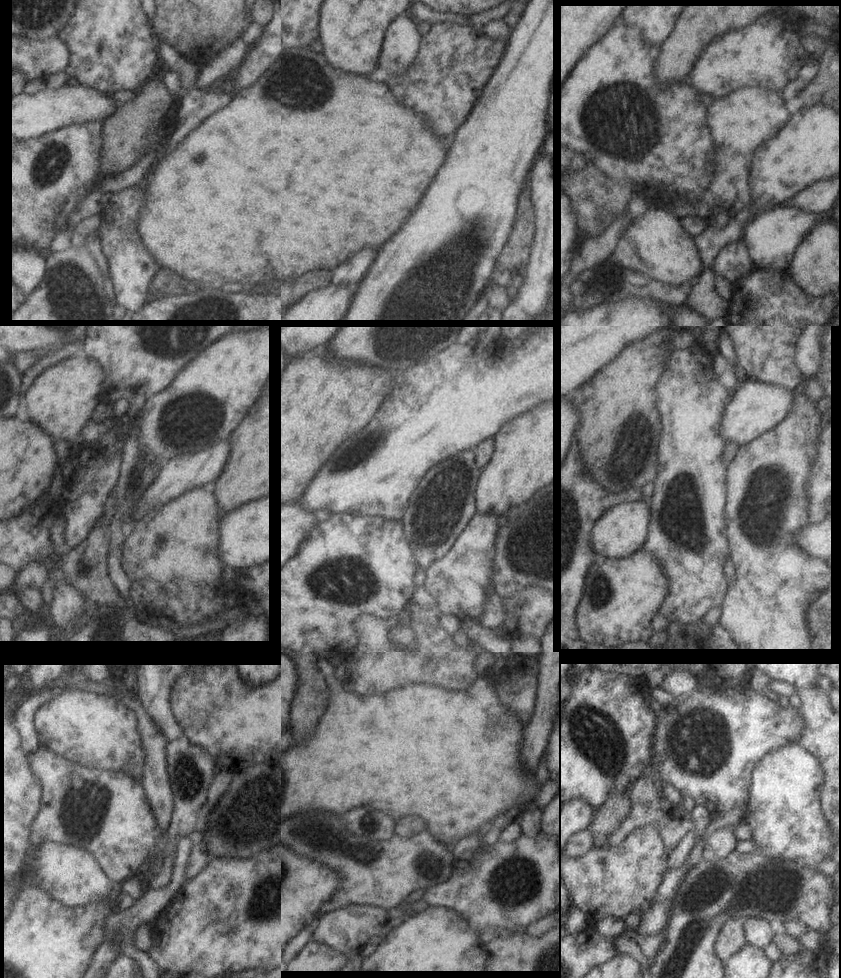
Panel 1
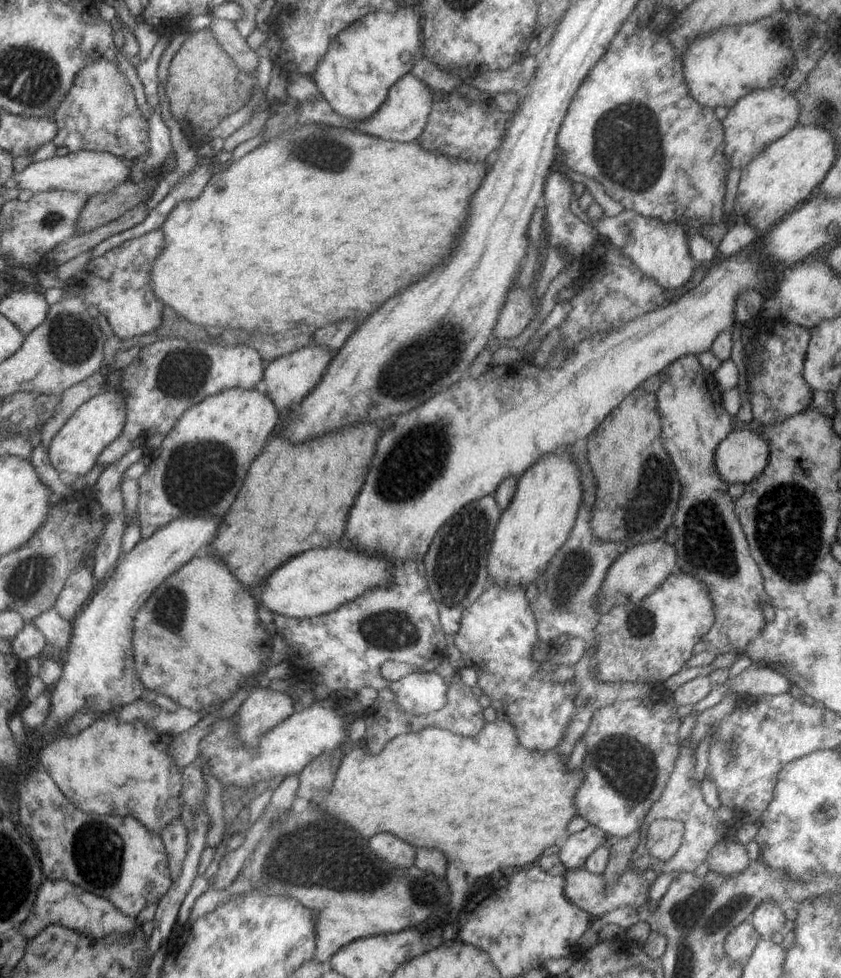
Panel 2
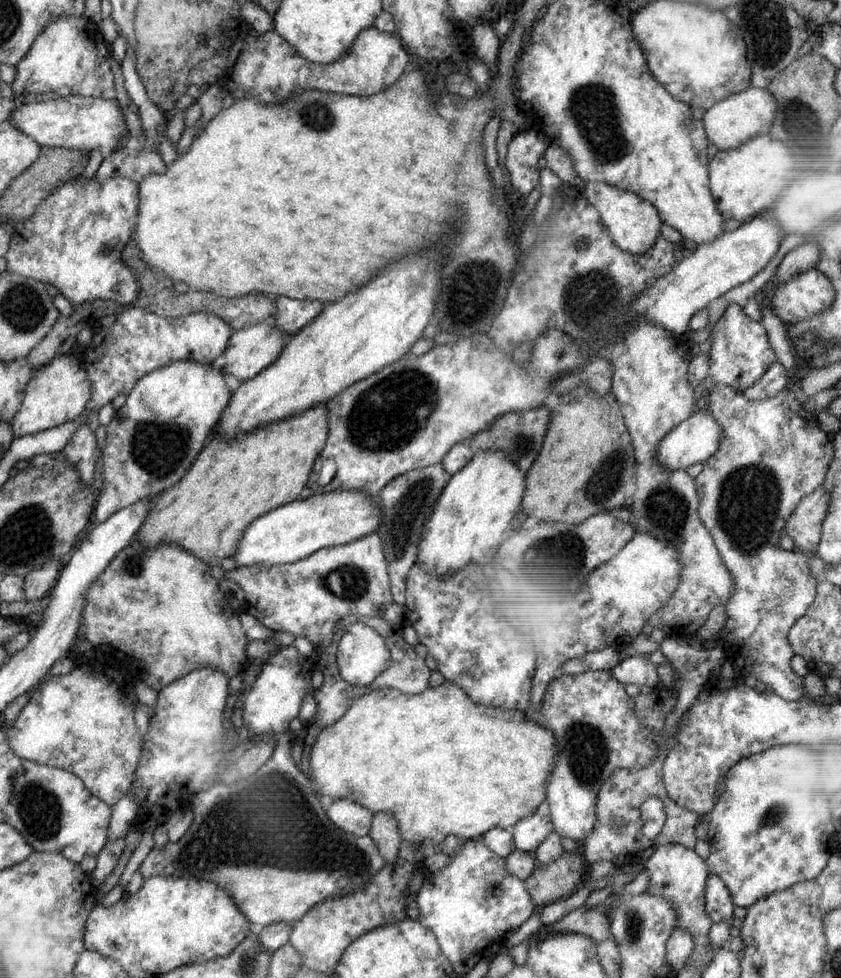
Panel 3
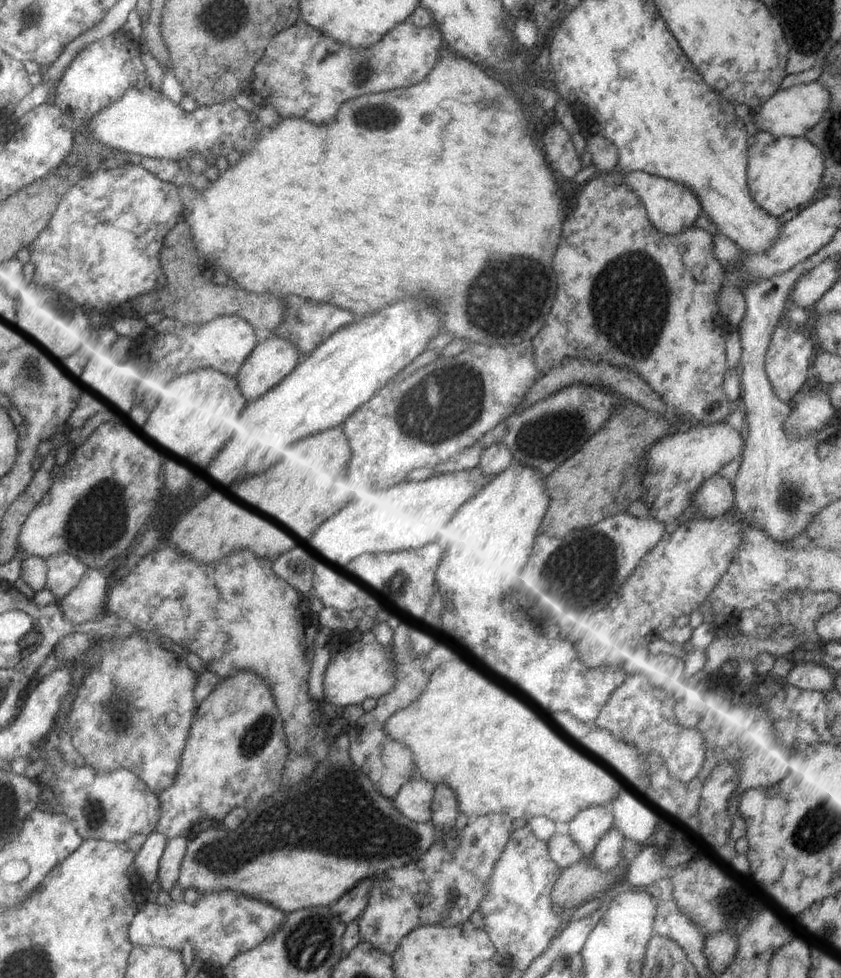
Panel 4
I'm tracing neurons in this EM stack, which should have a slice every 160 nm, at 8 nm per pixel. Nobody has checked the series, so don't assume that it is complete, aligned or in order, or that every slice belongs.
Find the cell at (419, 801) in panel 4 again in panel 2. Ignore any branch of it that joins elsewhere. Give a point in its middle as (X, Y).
(389, 848)

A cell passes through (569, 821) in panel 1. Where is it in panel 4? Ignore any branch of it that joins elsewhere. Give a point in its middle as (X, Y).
(587, 828)

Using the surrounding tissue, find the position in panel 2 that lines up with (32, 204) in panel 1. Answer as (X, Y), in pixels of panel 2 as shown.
(28, 257)

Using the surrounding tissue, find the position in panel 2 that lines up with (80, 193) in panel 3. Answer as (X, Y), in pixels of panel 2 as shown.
(125, 237)

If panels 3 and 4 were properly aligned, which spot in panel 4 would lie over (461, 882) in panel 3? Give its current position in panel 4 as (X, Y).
(513, 872)

